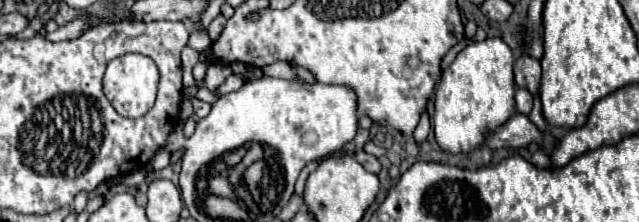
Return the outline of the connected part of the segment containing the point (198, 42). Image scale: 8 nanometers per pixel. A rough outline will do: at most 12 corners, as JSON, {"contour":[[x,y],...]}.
{"contour":[[202,28],[190,32],[188,46],[202,52],[212,46]]}

